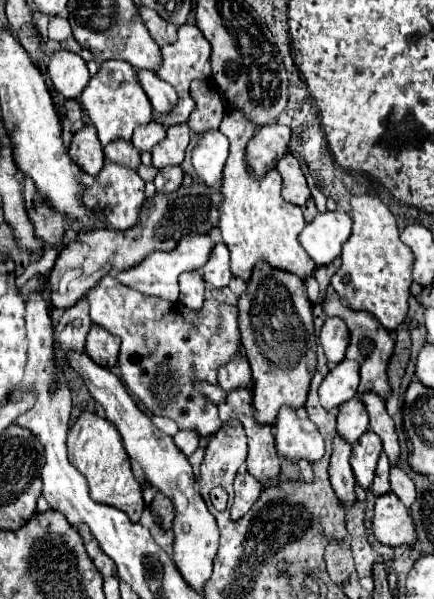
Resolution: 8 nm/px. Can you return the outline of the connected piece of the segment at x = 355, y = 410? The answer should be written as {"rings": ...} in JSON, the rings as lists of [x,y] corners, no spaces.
{"rings":[[[351,398],[339,406],[337,414],[337,434],[347,442],[357,442],[363,432],[369,430],[369,414],[361,402],[361,398]]]}

